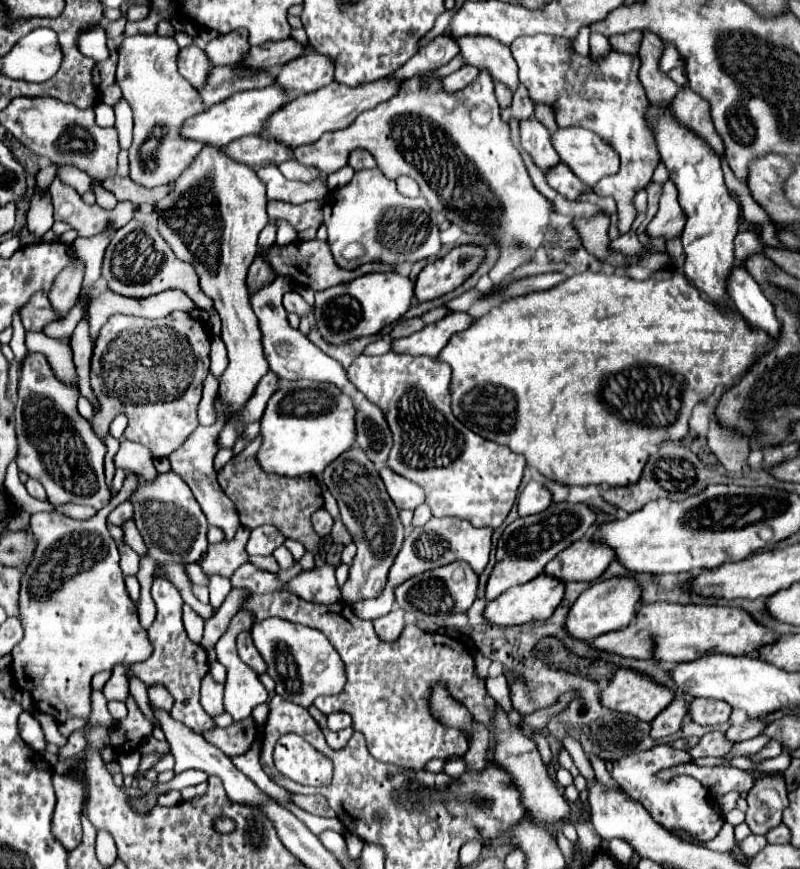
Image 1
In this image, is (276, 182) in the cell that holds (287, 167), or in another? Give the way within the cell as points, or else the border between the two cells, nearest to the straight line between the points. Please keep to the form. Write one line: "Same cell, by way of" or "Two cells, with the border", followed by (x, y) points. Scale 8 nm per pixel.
Two cells, with the border (278, 165), (279, 170), (283, 173), (283, 176), (285, 176), (285, 178), (288, 178), (289, 180), (311, 181), (314, 180), (314, 177), (323, 177)

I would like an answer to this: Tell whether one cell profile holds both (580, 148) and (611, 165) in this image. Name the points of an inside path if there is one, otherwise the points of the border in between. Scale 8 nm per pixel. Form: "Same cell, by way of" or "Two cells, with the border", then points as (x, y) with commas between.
Same cell, by way of (596, 159)

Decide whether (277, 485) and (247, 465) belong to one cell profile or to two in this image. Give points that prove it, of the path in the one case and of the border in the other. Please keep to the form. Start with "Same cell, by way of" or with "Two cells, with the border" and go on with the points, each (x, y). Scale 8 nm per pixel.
Same cell, by way of (262, 477)

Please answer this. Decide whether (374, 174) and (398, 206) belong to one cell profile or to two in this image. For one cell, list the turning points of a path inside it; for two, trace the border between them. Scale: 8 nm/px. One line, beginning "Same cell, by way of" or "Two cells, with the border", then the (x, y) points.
Same cell, by way of (388, 190)

